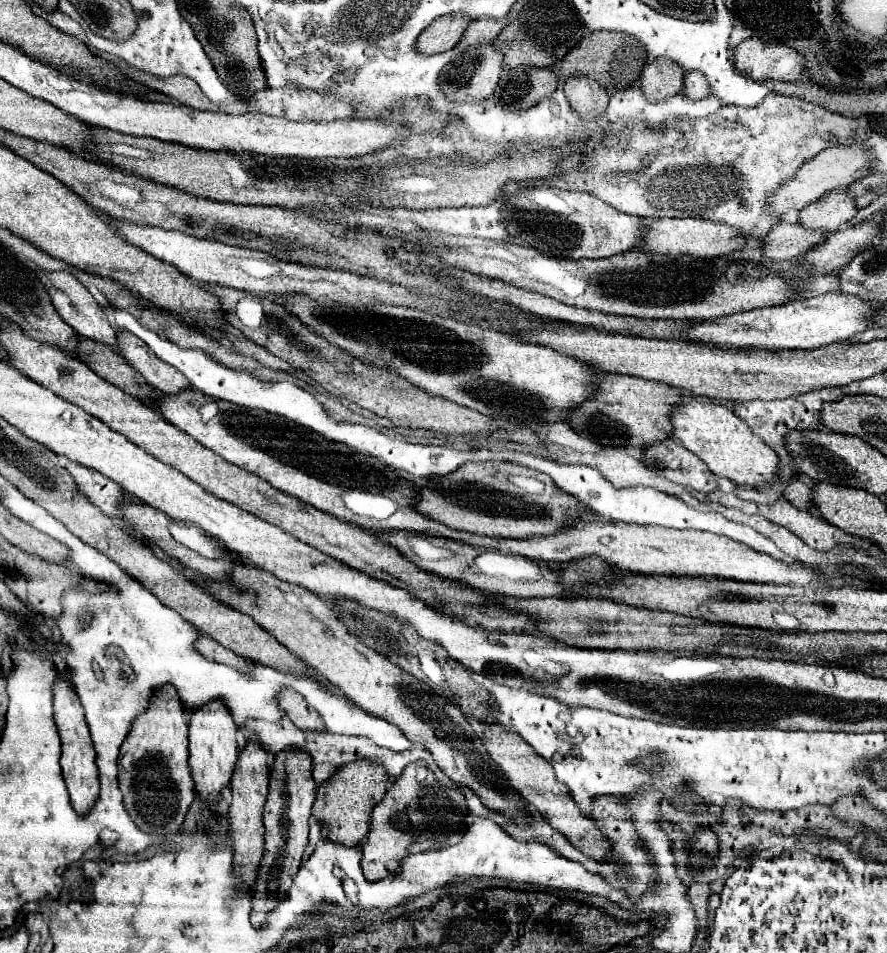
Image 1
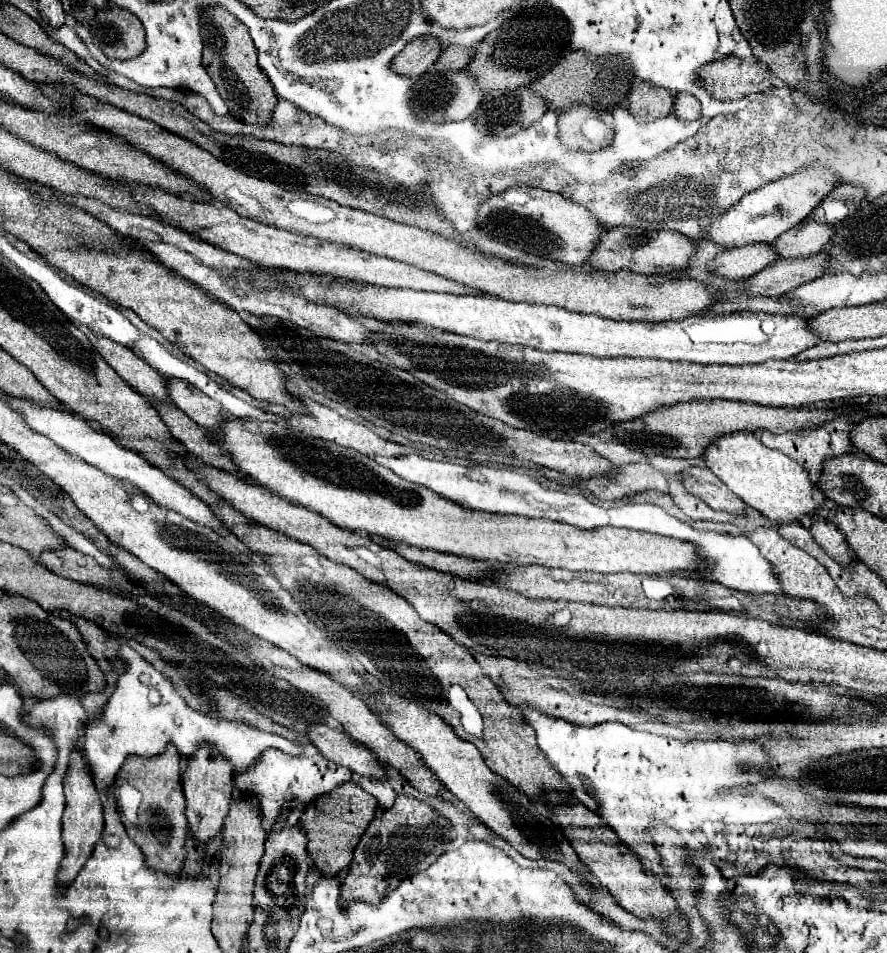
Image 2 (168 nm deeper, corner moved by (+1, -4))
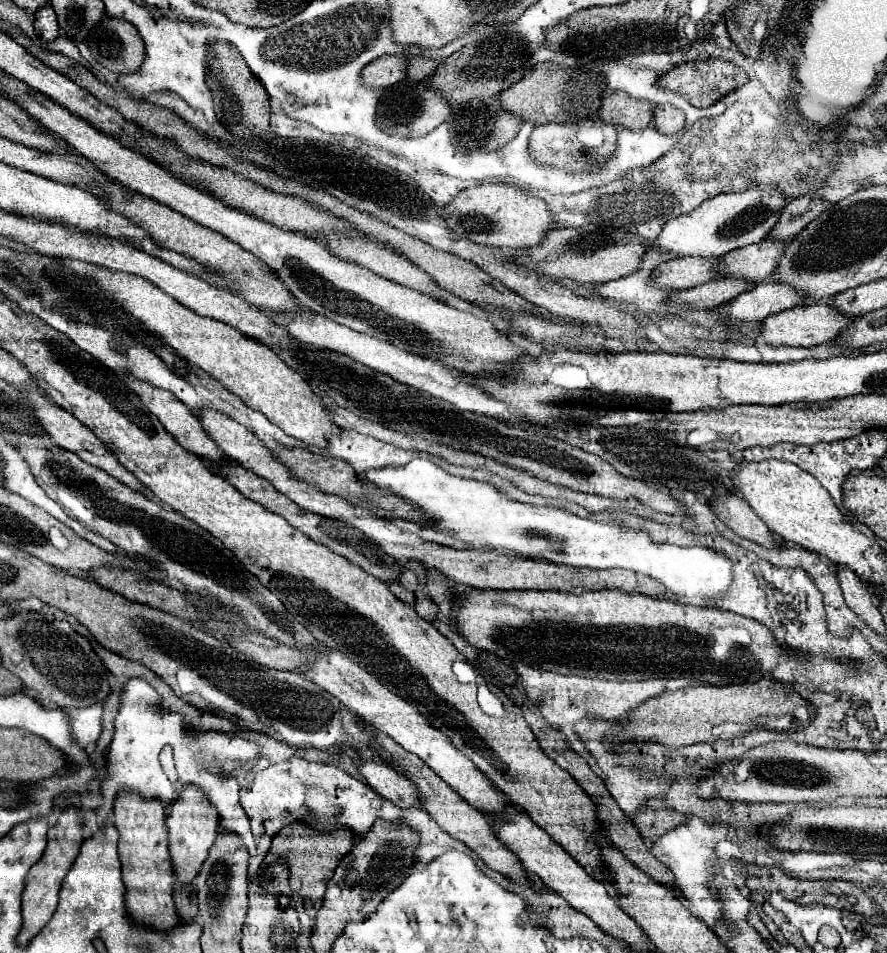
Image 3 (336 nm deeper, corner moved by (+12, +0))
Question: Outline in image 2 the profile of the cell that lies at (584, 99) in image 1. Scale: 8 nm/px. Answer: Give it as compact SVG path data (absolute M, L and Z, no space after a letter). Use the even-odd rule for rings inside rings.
M574 106L558 118L560 140L568 148L598 150L610 144L614 136L614 120L606 110L592 110L590 106Z

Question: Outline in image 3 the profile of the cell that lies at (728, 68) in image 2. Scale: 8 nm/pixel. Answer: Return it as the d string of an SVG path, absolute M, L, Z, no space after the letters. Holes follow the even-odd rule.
M695 60L695 62L687 62L687 64L681 64L681 66L675 66L671 68L669 72L665 72L657 84L661 88L667 88L667 90L673 90L673 92L679 92L683 94L687 100L707 100L707 104L711 106L713 102L721 100L727 92L735 90L737 86L745 84L747 82L747 74L731 64L731 62L725 62L725 60Z

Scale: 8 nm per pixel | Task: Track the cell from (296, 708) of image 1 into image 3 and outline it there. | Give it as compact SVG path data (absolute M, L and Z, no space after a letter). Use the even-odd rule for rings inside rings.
M361 760L359 766L359 776L385 800L391 800L399 808L419 808L421 806L421 796L415 784L401 776L399 772L391 770L385 764L377 764L375 760Z

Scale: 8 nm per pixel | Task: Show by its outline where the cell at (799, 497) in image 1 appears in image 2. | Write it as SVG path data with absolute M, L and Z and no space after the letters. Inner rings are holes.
M818 516L812 518L810 522L810 534L814 536L814 540L826 550L828 556L832 556L836 562L840 562L842 566L852 562L854 552L850 552L844 536L836 530L836 526L828 520L820 520Z

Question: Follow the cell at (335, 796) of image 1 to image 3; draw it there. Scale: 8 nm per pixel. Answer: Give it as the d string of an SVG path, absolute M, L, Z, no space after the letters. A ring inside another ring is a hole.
M291 824L291 826L285 826L273 838L269 854L261 866L265 870L265 868L269 868L269 864L277 862L277 858L279 858L289 868L291 894L315 904L315 902L323 900L329 878L333 876L341 858L345 858L345 854L349 854L351 848L353 848L353 836L349 832L343 832L343 830L337 830L337 834L319 832L319 830L311 830L309 826L303 826L303 824Z

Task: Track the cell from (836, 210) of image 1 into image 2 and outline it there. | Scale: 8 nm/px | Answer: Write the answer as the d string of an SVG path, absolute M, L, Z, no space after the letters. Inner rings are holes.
M808 218L776 238L774 246L780 258L808 256L820 252L828 244L828 238L832 238L832 232L834 226L820 226L820 222L812 222Z

